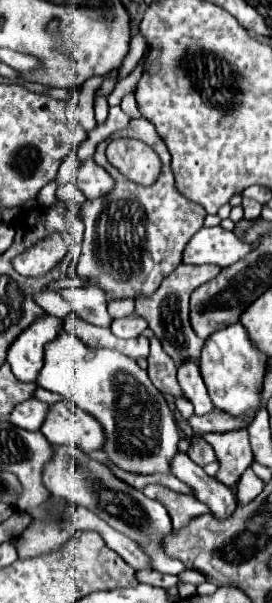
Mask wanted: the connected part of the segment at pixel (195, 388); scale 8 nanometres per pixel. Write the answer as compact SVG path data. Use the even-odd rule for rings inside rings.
M193 358L185 360L177 368L177 382L179 382L181 390L185 392L185 396L193 402L197 416L203 416L203 414L207 414L207 412L211 412L215 408L209 394L207 394L203 378L199 374L199 366L195 364Z

